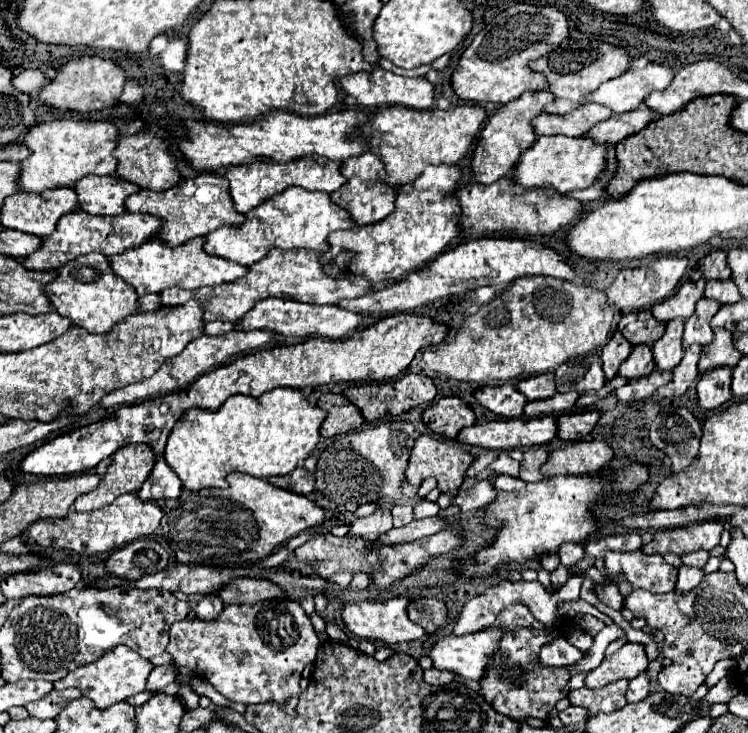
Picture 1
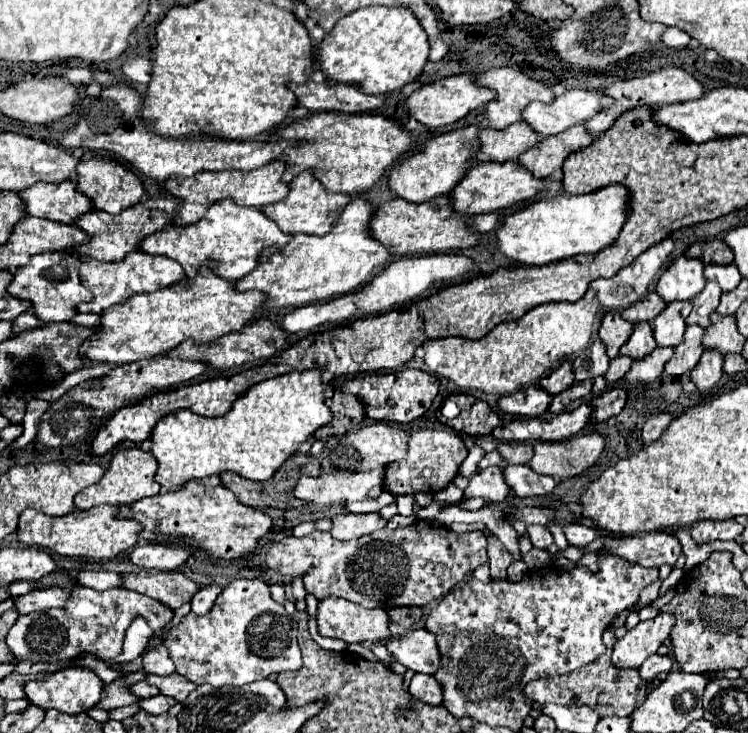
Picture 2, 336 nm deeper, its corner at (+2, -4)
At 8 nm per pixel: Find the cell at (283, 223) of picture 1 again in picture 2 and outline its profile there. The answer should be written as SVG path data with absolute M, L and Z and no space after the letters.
M219 199L217 203L211 203L209 211L197 219L197 223L155 231L139 243L139 249L149 255L165 255L175 259L185 269L187 277L195 277L201 263L213 261L215 265L211 269L215 273L223 275L229 281L239 281L249 271L253 271L253 265L257 265L257 257L265 247L283 247L289 241L291 235L281 233L281 229L271 219L265 219L259 209L237 207L231 203L231 199Z

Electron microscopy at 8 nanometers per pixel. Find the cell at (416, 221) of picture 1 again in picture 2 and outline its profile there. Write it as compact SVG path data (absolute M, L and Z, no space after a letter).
M353 199L337 219L333 231L317 237L297 233L285 247L269 247L257 259L257 267L235 281L237 291L257 289L265 293L265 309L273 307L299 307L315 301L327 301L365 285L373 273L381 271L391 253L369 235L369 219L375 207L363 199Z

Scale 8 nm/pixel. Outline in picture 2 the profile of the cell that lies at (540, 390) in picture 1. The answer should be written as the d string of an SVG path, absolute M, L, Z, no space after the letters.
M567 361L557 371L553 371L549 377L545 377L545 379L539 381L539 385L549 395L557 395L557 393L569 389L573 383L575 383L575 375L573 375L573 369L571 369L571 365Z

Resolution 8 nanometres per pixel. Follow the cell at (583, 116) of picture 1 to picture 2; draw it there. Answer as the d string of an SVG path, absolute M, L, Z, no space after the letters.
M513 123L501 131L495 129L481 129L479 131L479 151L475 161L515 161L523 151L535 147L541 137L527 127L525 123Z

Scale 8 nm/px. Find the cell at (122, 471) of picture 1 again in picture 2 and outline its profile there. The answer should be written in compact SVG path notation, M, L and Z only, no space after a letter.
M139 447L121 449L115 453L109 469L105 471L105 475L99 481L75 495L75 507L83 511L97 507L97 505L117 505L119 507L119 505L131 505L143 497L153 497L161 489L155 483L155 471L157 471L157 463L149 451L143 451Z

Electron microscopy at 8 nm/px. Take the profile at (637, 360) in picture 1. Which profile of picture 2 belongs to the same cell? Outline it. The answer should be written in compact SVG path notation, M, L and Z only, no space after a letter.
M635 323L633 325L633 333L631 339L621 347L621 355L629 355L631 359L643 359L647 353L651 353L657 347L653 333L651 333L651 325L649 323Z

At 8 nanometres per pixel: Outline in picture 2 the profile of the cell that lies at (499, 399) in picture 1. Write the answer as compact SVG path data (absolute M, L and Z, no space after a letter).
M531 385L525 391L517 391L513 395L505 395L499 399L501 411L509 415L523 415L523 417L537 417L543 415L549 409L553 397L549 393L541 391L539 387Z

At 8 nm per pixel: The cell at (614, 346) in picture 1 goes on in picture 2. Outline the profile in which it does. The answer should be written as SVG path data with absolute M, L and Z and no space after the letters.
M607 311L599 325L599 339L607 345L609 359L619 355L619 347L629 339L633 325L625 321L617 311Z

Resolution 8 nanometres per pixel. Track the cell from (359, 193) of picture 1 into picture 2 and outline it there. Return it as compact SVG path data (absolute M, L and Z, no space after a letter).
M311 171L299 173L291 183L289 183L289 195L277 203L261 207L261 211L279 225L279 229L287 235L293 233L305 233L305 235L325 235L331 231L335 219L341 215L345 205L349 203L349 195L337 195L325 191L321 183L315 179Z

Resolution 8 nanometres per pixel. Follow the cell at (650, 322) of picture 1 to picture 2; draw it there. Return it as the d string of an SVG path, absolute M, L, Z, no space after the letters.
M653 291L645 299L637 301L633 307L621 311L621 317L627 319L627 321L631 321L631 323L641 323L641 321L651 323L665 309L665 305L667 303Z

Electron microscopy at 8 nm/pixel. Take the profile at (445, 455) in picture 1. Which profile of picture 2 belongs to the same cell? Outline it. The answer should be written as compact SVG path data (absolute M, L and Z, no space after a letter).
M423 429L415 431L409 437L409 451L405 459L397 463L389 463L385 467L383 489L397 489L393 495L415 495L415 493L437 493L439 489L447 487L455 475L463 459L467 457L468 449L463 438L453 429Z

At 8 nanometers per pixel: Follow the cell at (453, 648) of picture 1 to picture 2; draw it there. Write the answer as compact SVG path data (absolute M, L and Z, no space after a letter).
M423 627L409 631L403 637L389 639L385 643L385 647L391 653L395 663L401 663L415 673L429 673L431 675L433 671L437 671L441 667L435 635L431 635Z

